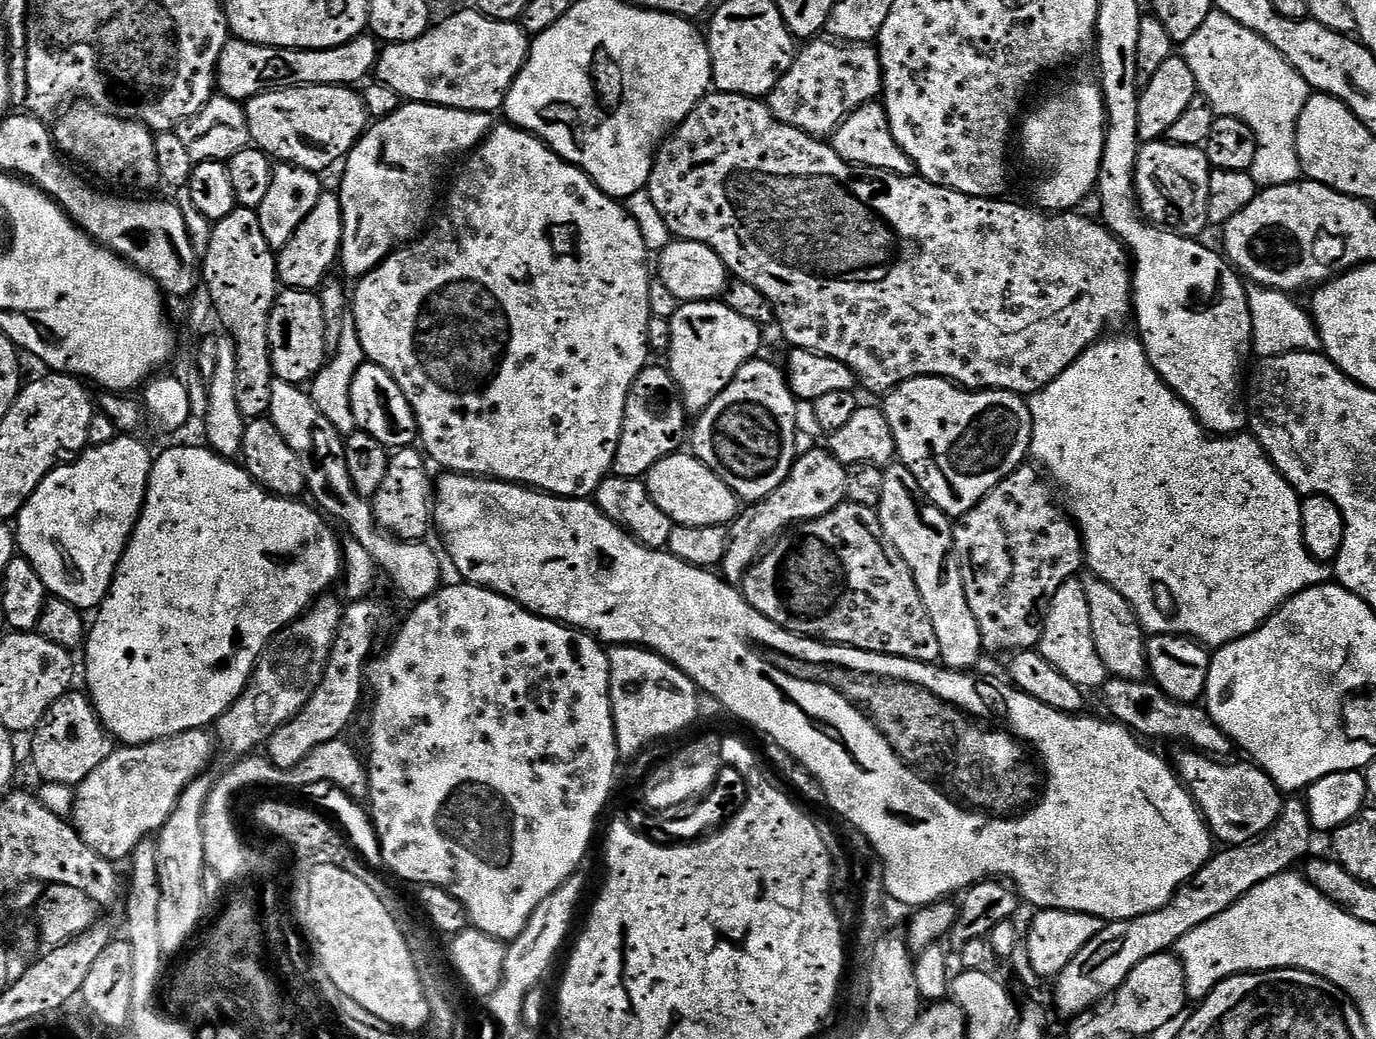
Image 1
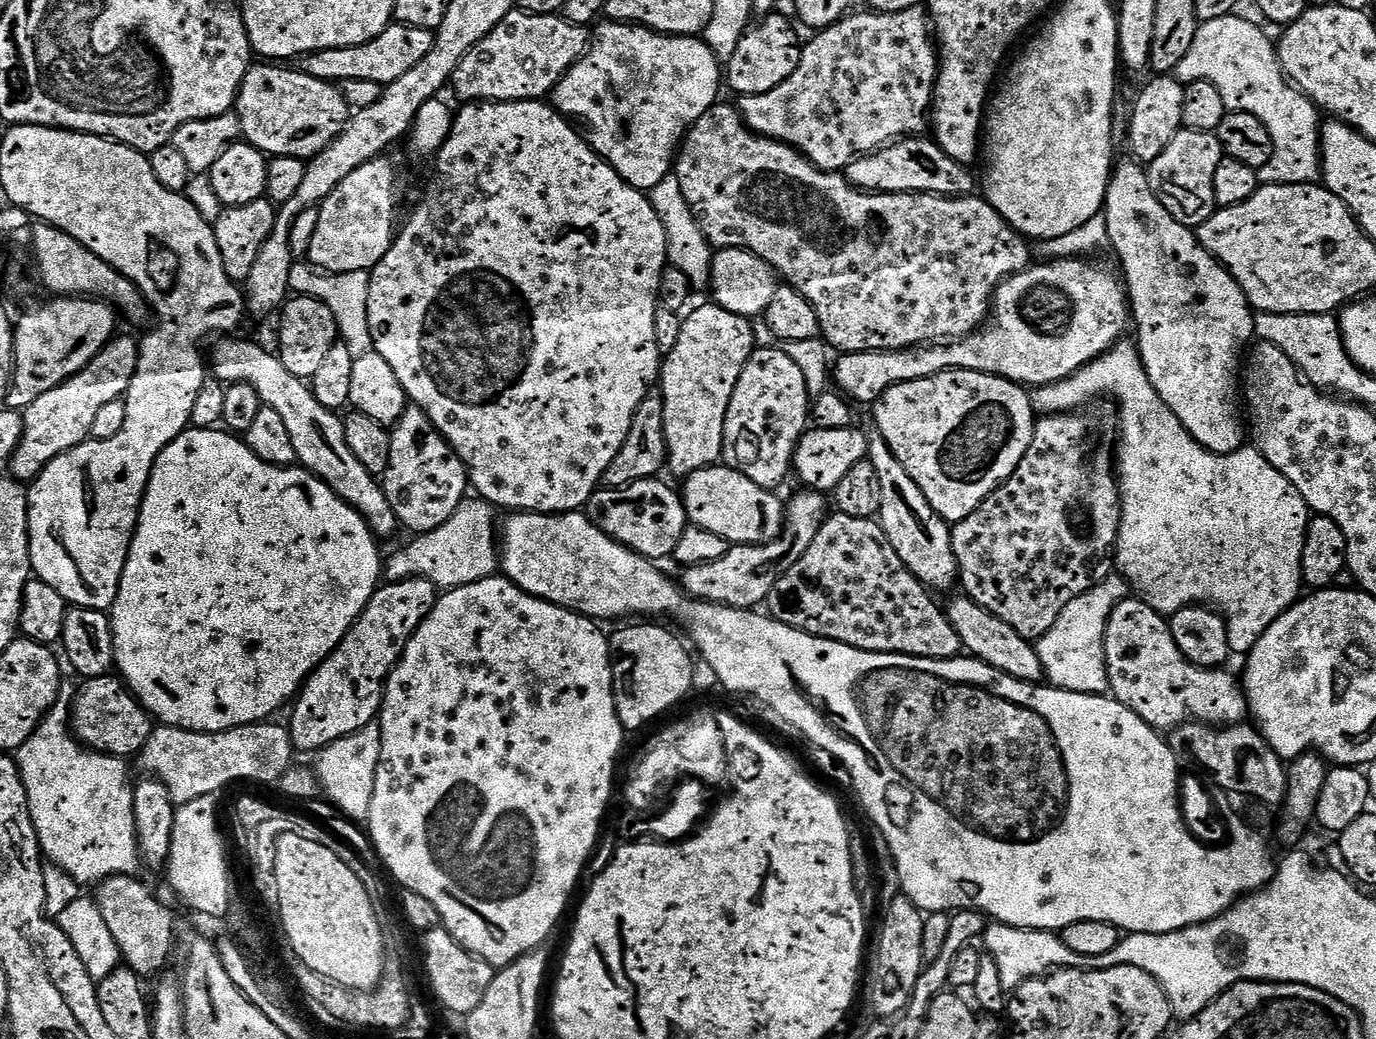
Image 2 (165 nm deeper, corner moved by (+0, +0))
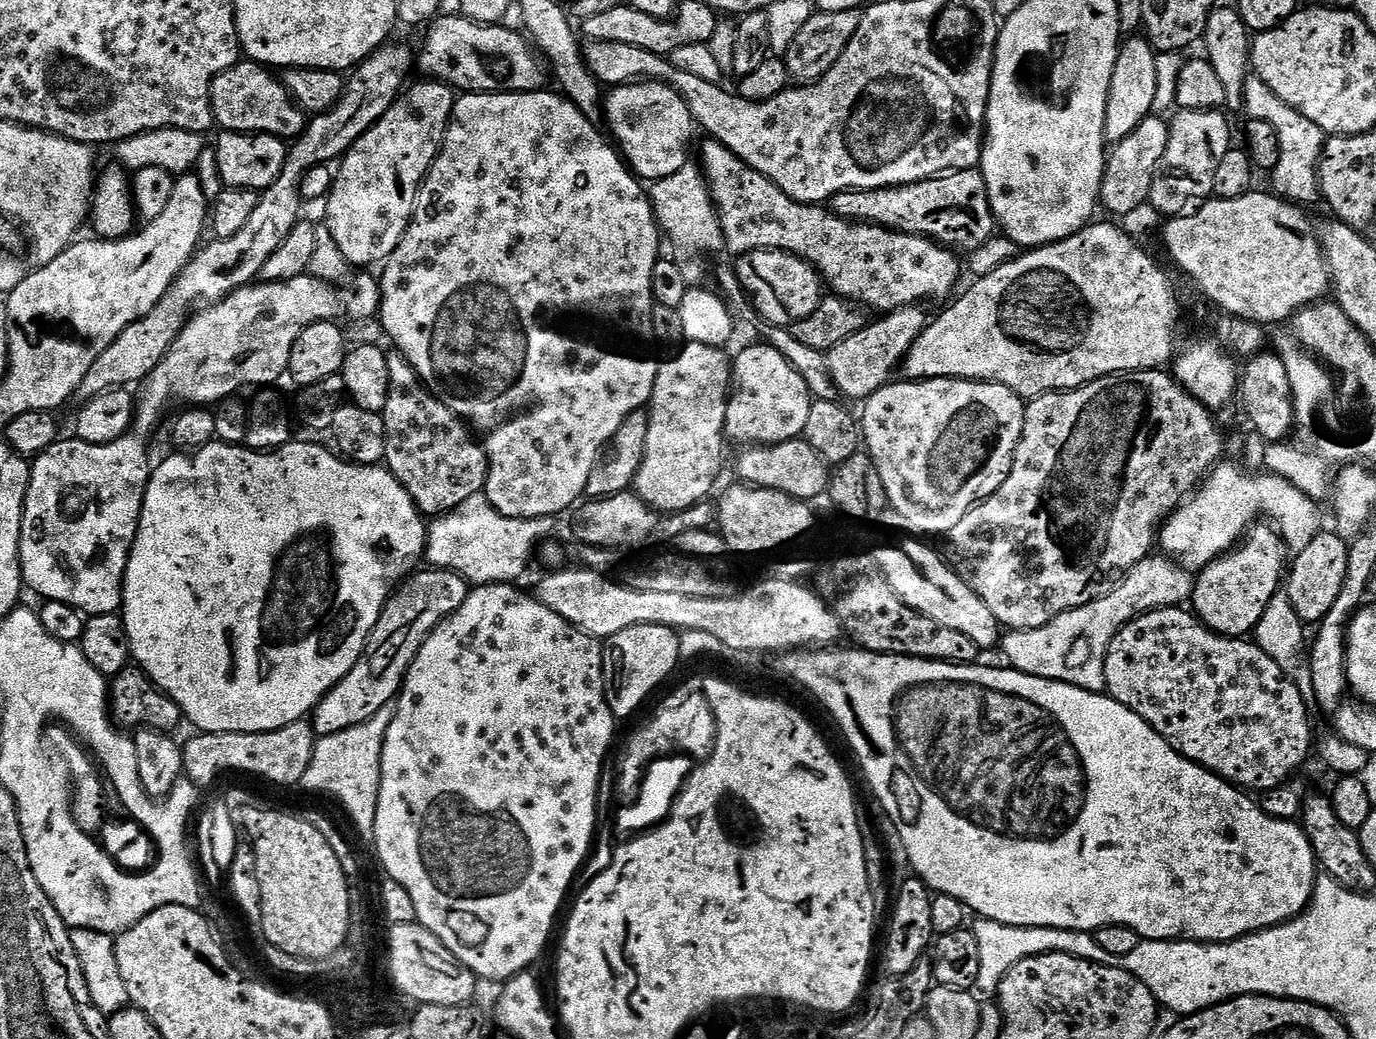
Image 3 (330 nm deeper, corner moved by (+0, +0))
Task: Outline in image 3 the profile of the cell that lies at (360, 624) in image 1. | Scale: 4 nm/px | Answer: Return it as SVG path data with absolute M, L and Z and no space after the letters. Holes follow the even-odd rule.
M432 568L428 572L413 571L388 597L384 613L370 634L360 661L320 699L310 716L317 737L333 735L350 727L364 724L383 713L400 694L404 675L410 670L418 650L426 638L446 617L466 602L470 585L456 572Z

